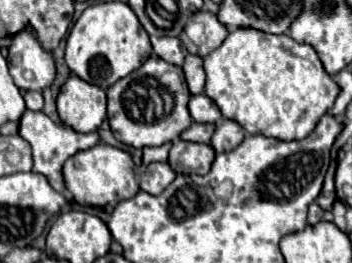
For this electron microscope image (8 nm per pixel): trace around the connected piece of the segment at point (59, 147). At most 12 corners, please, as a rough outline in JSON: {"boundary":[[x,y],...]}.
{"boundary":[[43,112],[19,120],[19,136],[31,144],[33,172],[57,192],[65,190],[63,162],[99,142],[55,124]]}

